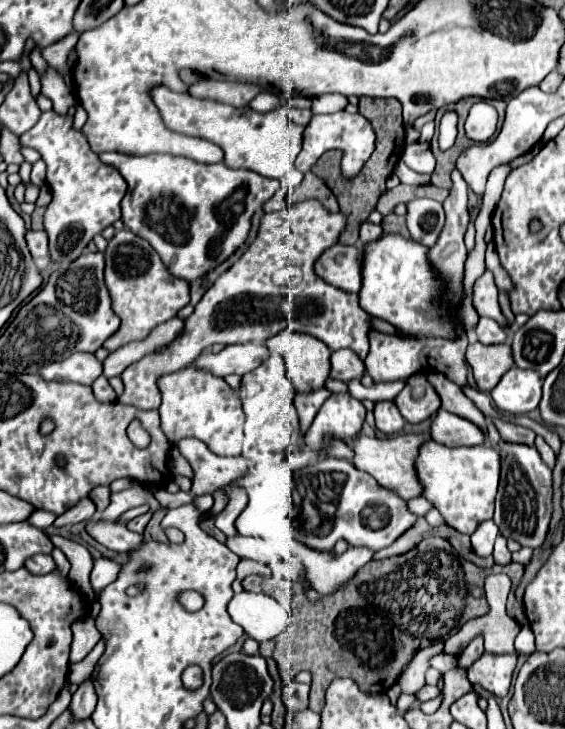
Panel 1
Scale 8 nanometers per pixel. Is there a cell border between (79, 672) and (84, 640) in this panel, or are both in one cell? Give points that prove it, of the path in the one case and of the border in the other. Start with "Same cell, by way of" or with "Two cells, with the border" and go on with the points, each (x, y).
Two cells, with the border (70, 665), (85, 659), (93, 650), (93, 647), (102, 640)

